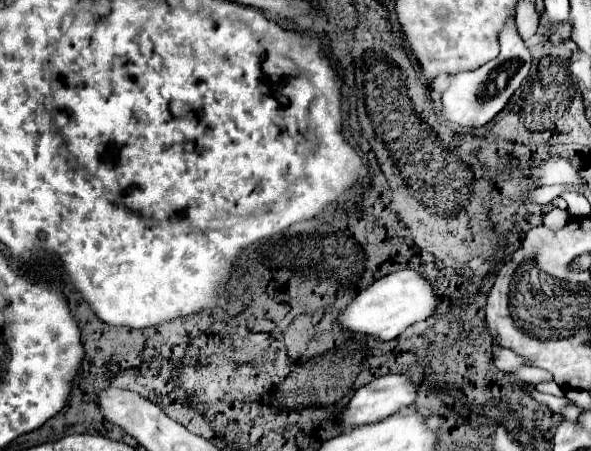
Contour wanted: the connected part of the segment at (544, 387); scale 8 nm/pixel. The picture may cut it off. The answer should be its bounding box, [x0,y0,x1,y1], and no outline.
[533,379,565,397]

